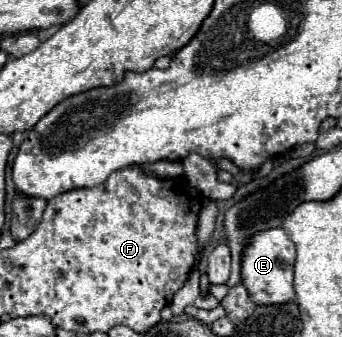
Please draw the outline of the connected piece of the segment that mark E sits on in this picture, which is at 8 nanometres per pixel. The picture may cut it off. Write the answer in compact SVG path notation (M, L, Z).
M268 228L256 232L250 238L250 244L242 252L242 284L248 290L248 296L254 304L286 304L294 300L292 270L294 270L296 250L292 240L282 228Z

